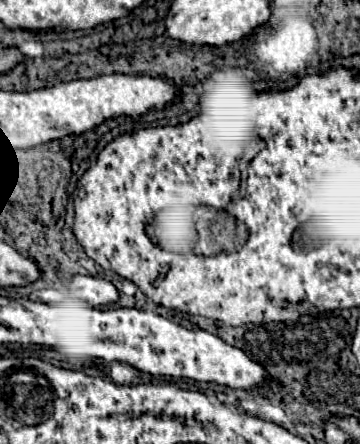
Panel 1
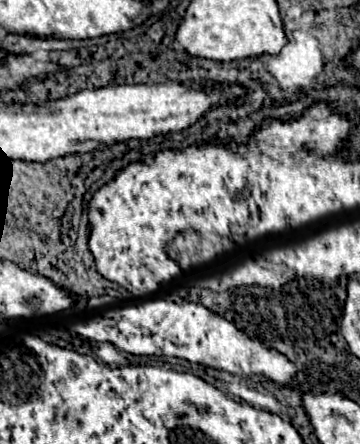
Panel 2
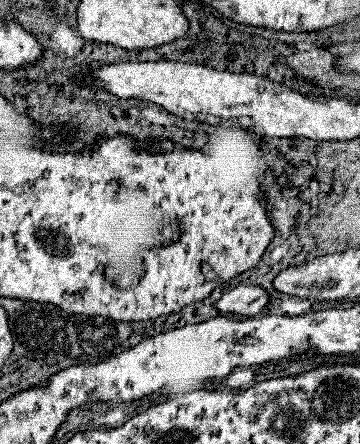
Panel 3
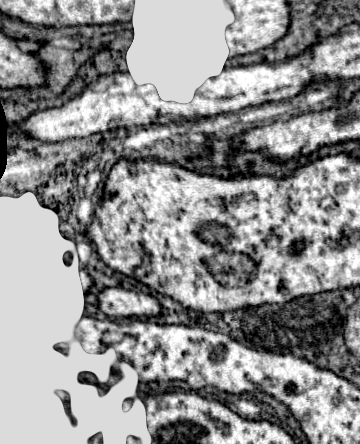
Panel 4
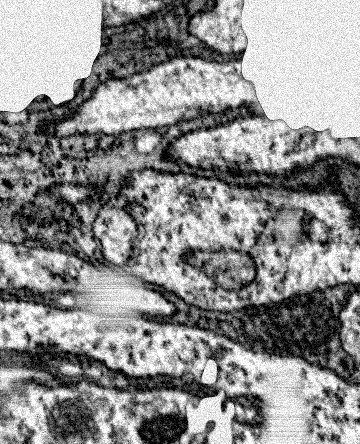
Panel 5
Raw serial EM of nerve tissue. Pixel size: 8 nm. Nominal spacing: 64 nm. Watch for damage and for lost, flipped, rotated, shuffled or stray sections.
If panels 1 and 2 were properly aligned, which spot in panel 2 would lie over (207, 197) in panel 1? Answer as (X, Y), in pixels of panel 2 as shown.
(216, 220)

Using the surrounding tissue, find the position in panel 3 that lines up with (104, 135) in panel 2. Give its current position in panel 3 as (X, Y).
(264, 119)

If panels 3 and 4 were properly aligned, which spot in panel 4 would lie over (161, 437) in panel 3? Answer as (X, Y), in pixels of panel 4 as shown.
(202, 430)

